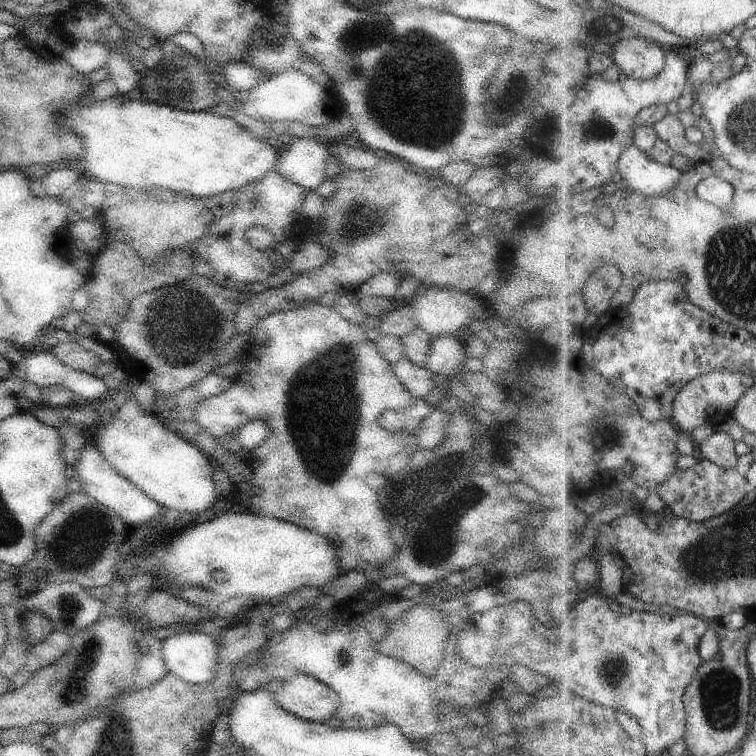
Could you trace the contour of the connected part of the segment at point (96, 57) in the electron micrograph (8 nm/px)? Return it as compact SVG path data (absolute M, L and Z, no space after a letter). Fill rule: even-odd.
M79 39L66 46L62 58L77 72L89 76L95 70L106 66L109 60L109 48L102 42Z

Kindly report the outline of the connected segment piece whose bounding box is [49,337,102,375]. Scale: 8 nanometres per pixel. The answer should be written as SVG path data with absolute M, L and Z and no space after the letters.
M76 337L70 342L58 342L55 346L50 346L49 350L65 366L92 375L94 375L94 368L102 363L94 352L85 350L80 344L77 344Z

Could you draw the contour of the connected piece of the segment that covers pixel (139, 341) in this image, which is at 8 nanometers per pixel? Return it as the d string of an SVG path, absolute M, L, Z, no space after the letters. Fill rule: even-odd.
M198 274L170 284L172 286L166 284L132 300L124 321L114 329L116 341L109 345L118 354L118 366L130 376L136 378L149 372L154 377L157 394L162 397L177 396L186 388L197 386L217 369L217 357L233 343L237 333L236 318L242 294L238 288L226 289Z

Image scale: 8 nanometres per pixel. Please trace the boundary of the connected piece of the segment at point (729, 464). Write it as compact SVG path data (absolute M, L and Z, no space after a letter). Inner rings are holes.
M716 432L698 447L697 455L712 460L723 468L736 469L740 460L736 452L736 443L728 432Z

